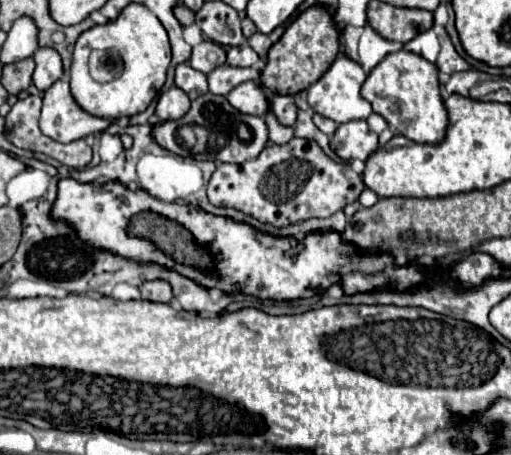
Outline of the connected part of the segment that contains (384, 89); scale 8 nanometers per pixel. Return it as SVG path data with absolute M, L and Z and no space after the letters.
M405 50L385 56L367 76L361 96L373 106L375 114L383 116L387 124L397 130L397 134L417 144L437 144L441 138L445 138L449 118L439 92L437 66L425 58Z

